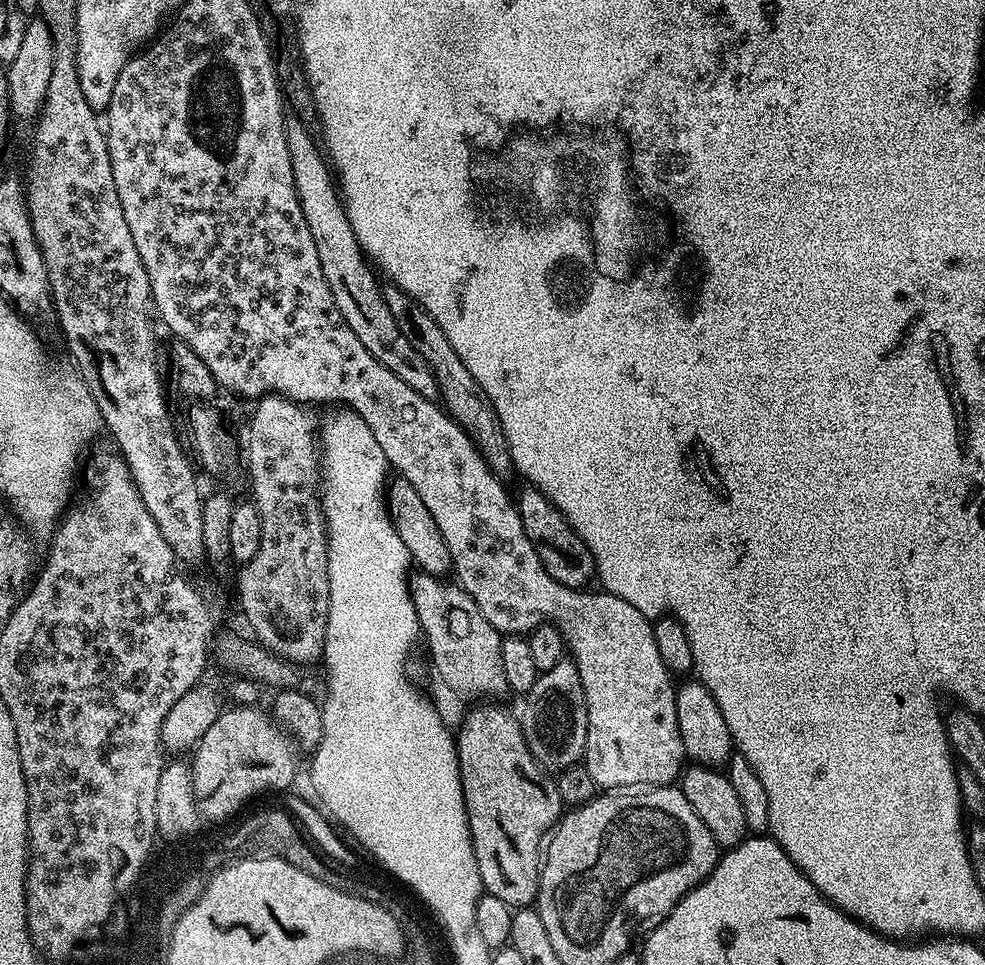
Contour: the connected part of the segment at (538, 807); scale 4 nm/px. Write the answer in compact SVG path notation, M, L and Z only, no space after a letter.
M480 702L464 716L460 733L455 733L456 753L460 763L460 781L464 795L464 809L468 815L468 829L472 835L474 858L478 862L478 874L483 891L494 898L502 898L515 910L531 905L538 894L542 845L556 827L562 815L560 795L556 781L537 764L534 754L526 746L520 721L496 702Z

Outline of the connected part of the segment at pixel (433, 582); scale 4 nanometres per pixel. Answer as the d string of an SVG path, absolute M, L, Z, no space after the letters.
M417 571L409 579L408 591L412 593L420 630L423 639L428 639L428 652L441 682L450 691L472 700L468 702L505 695L508 683L506 670L502 670L502 634L482 618L482 610L478 610L474 598L470 598L459 583L422 571Z

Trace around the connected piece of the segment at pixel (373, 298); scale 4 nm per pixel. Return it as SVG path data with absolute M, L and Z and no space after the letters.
M289 119L285 128L296 196L299 198L299 206L302 208L306 226L309 227L310 236L314 239L314 246L317 247L322 274L330 286L338 312L372 356L402 354L408 348L408 343L398 330L394 316L386 307L380 284L377 284L372 274L373 269L360 249L357 236L345 213L343 201L338 195L331 169L319 145L314 144L302 123Z

